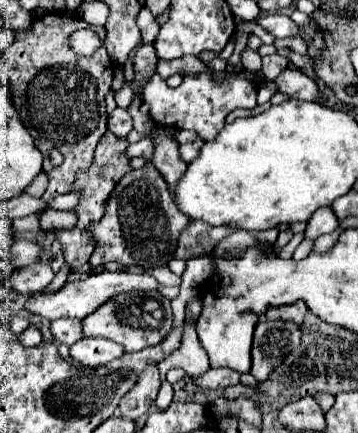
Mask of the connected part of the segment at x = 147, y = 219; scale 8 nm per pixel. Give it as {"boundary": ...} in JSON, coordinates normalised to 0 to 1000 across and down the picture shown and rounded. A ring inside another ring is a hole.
{"boundary":[[[413,372],[397,390],[341,409],[296,464],[291,501],[274,515],[257,515],[251,533],[279,603],[330,603],[369,630],[385,630],[385,621],[447,617],[486,598],[497,543],[525,524],[525,515],[531,506],[486,473],[453,400]]]}

